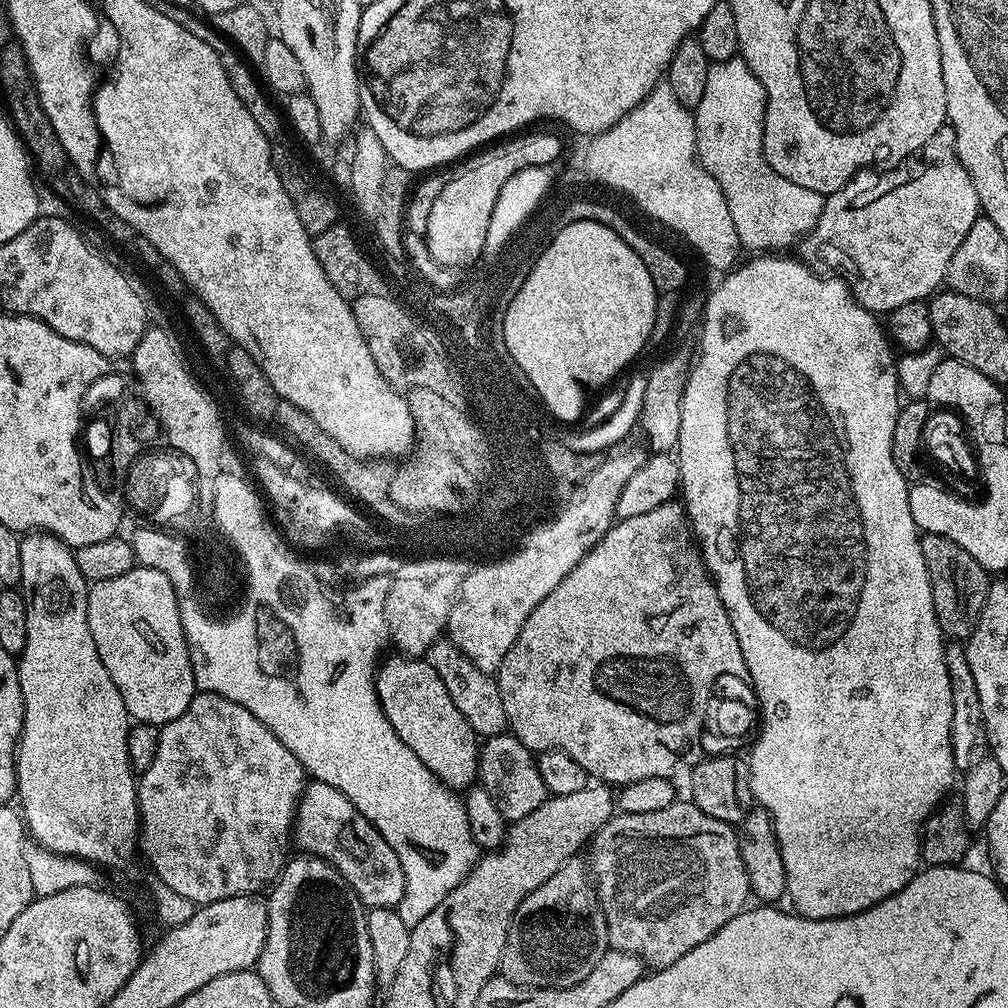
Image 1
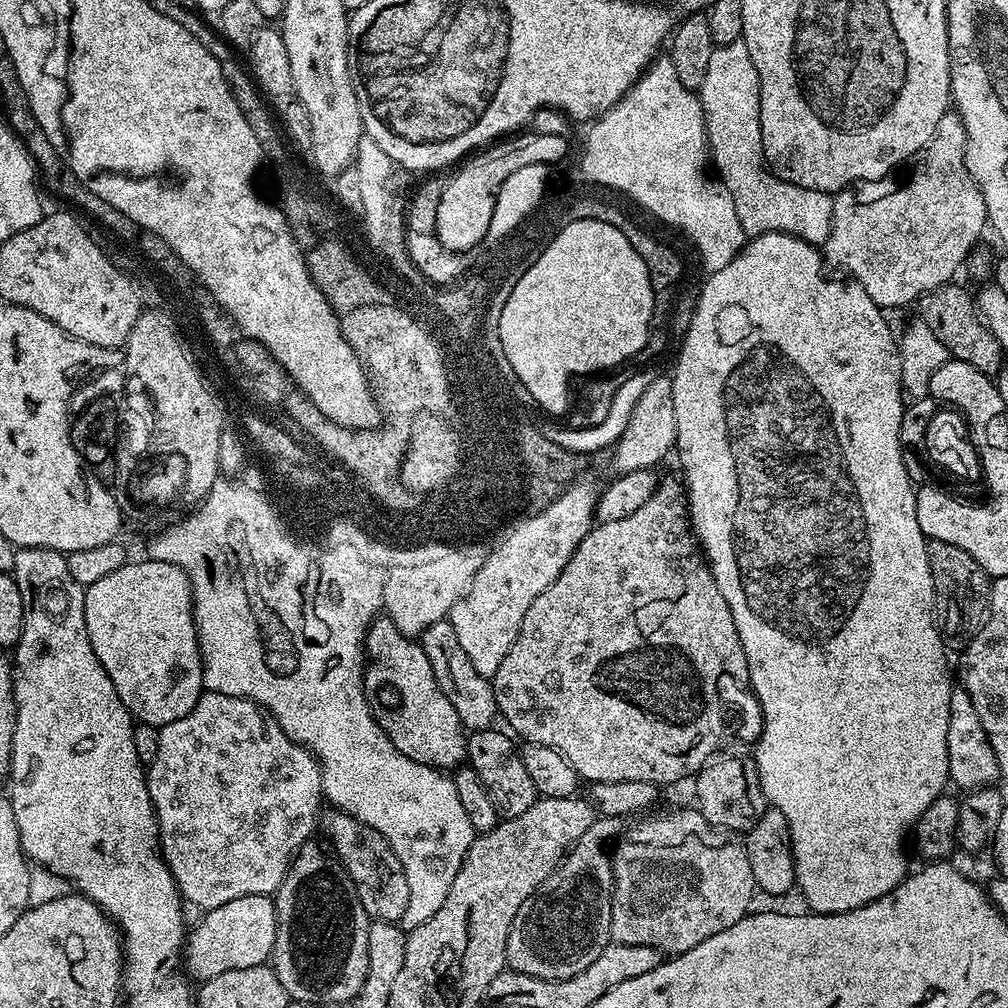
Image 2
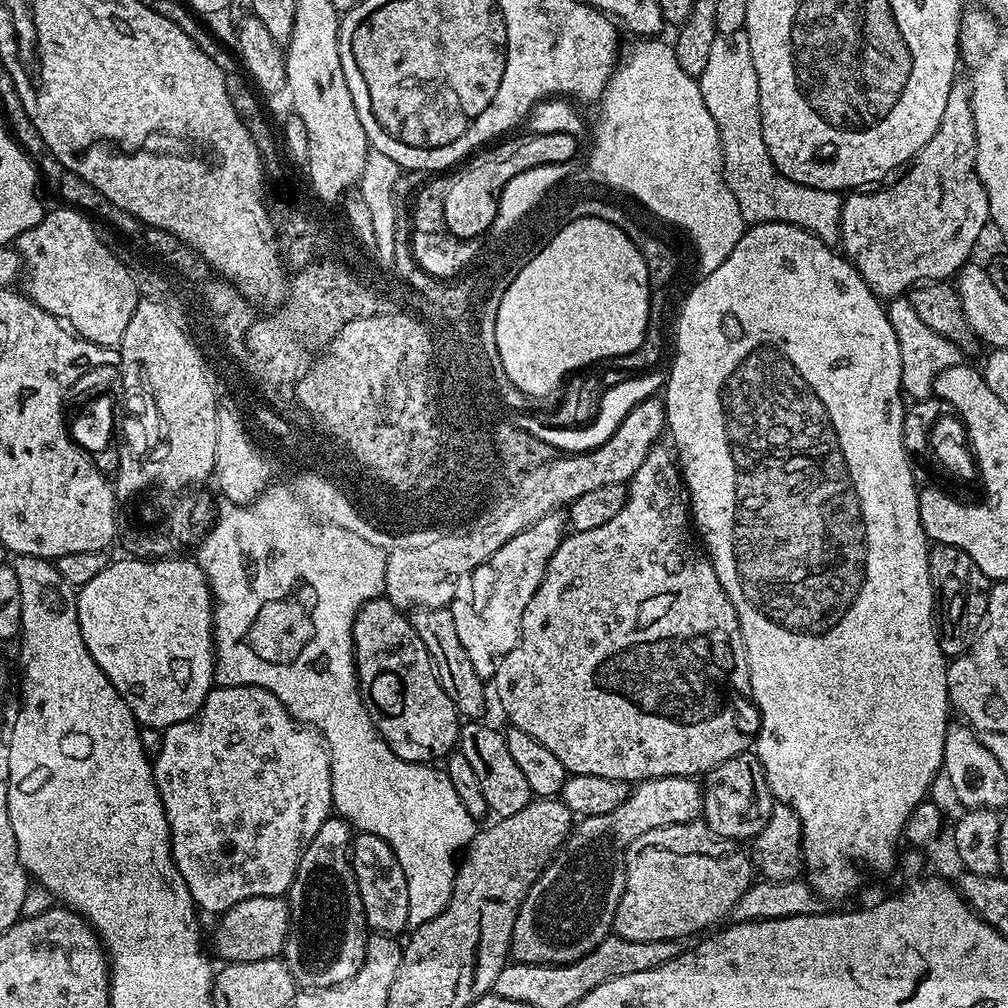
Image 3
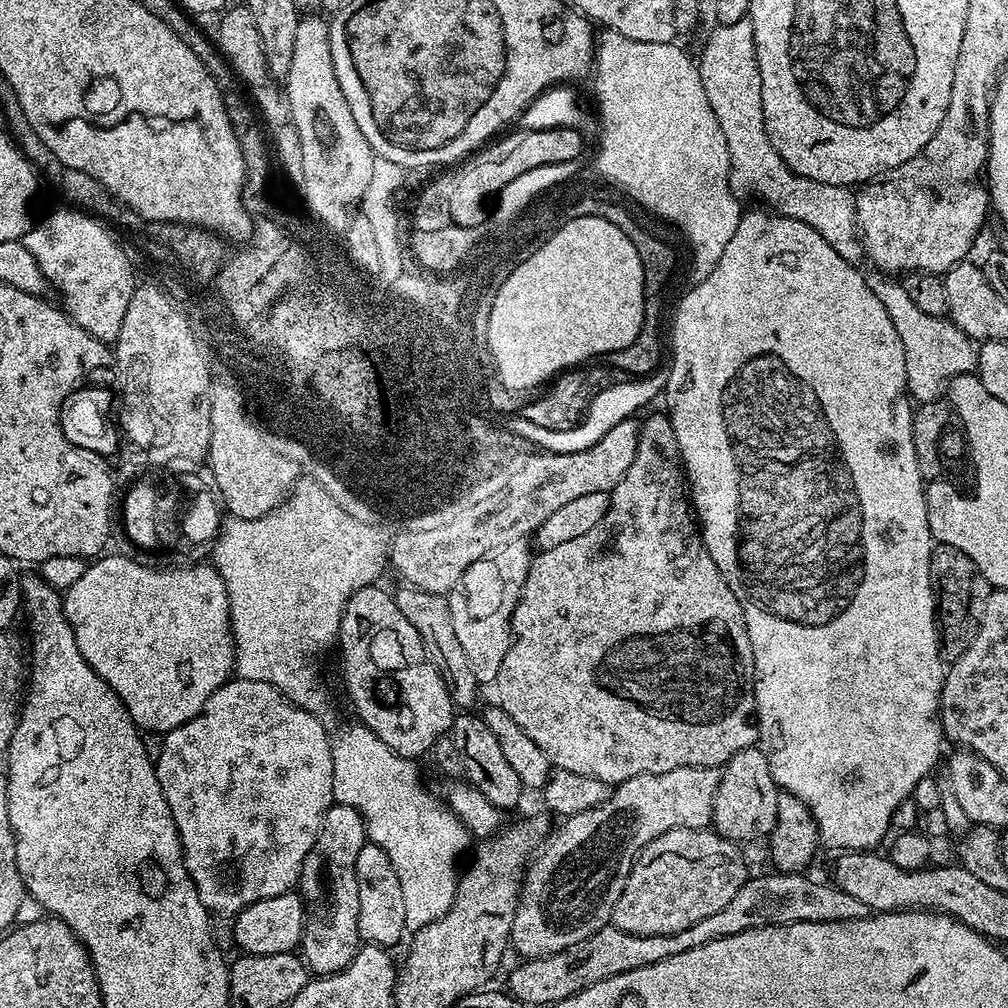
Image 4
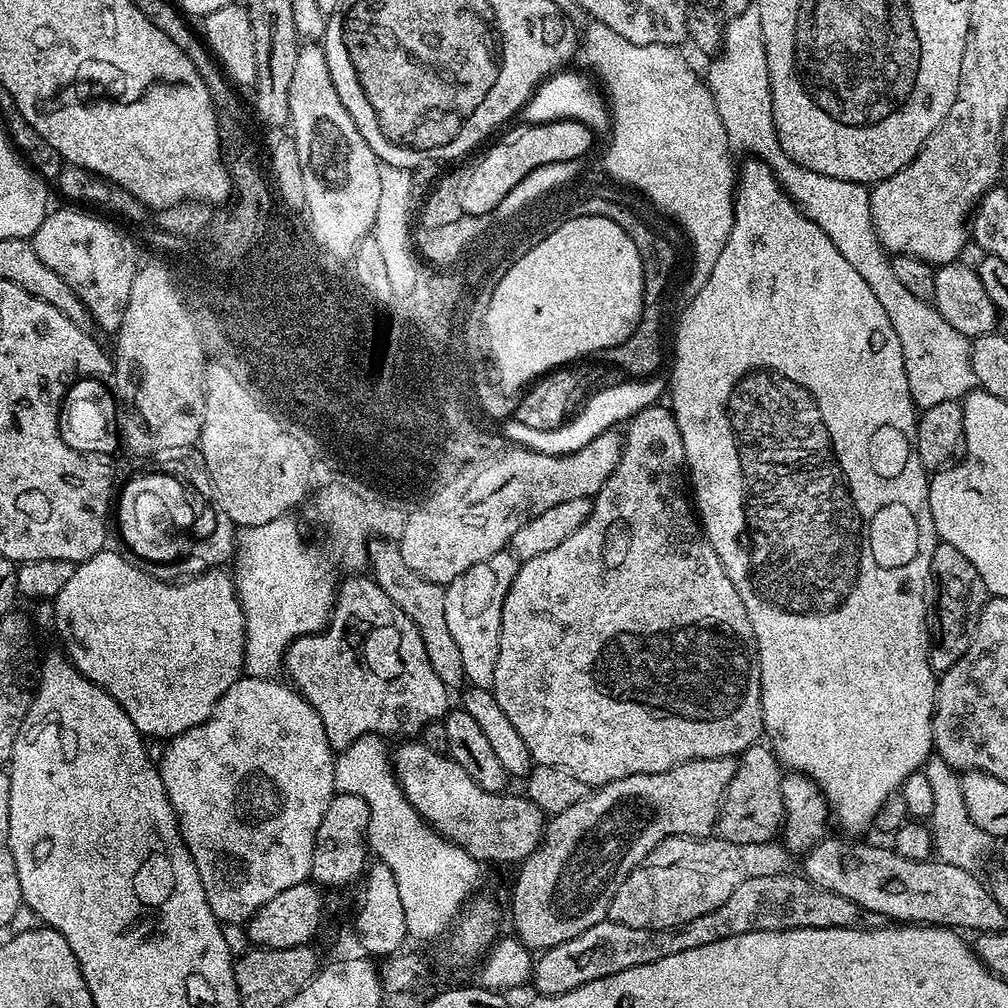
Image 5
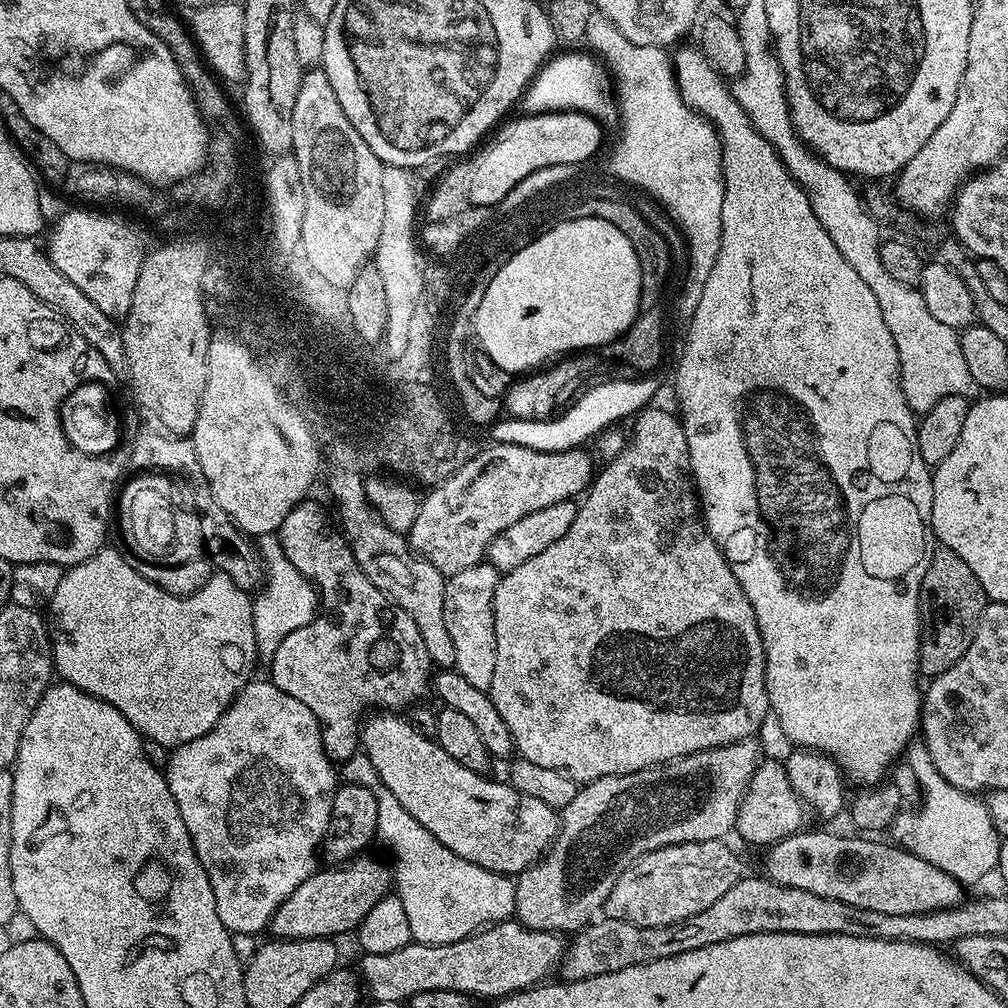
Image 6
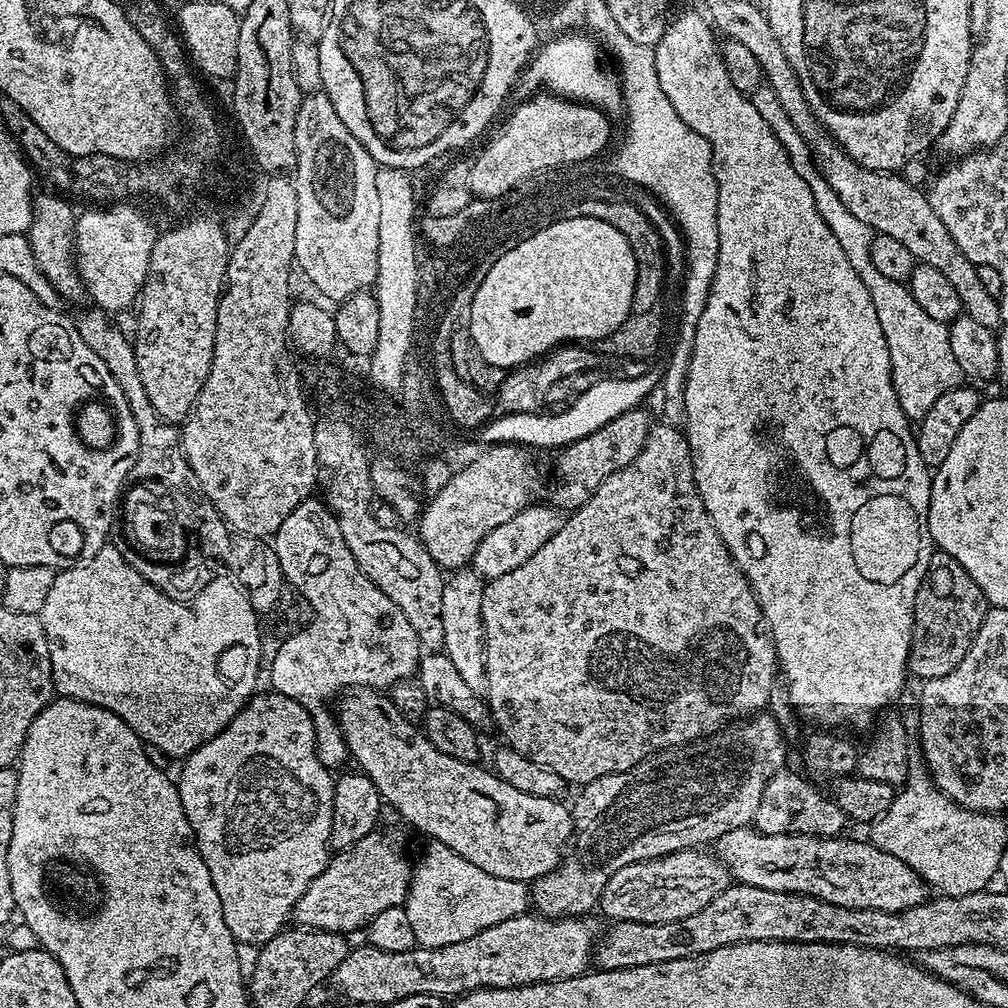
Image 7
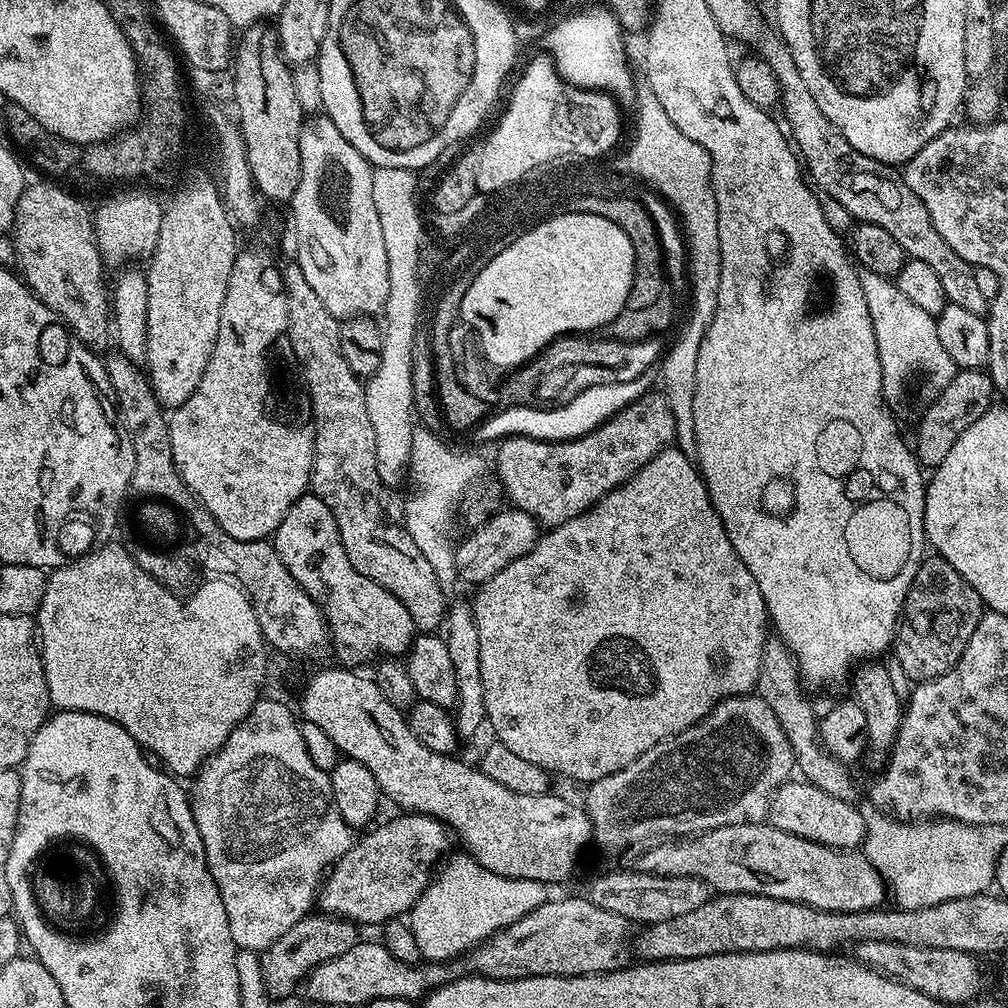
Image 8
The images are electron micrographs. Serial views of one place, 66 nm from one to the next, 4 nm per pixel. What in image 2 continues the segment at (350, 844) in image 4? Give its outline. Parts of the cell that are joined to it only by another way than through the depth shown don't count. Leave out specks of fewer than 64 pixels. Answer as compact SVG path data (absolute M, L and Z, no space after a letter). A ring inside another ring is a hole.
M309 842L298 849L292 857L286 878L280 883L280 889L274 893L277 929L270 967L278 974L278 982L282 982L282 990L286 990L289 1001L344 1006L359 994L366 982L370 917L358 898L356 887L347 870L321 844Z

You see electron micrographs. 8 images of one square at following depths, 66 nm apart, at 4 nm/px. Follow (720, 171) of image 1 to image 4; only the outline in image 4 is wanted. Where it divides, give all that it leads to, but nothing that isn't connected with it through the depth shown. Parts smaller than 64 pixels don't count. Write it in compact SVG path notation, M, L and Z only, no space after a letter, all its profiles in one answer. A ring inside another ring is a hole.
M745 18L742 22L717 24L707 35L704 53L698 56L698 67L706 98L710 98L710 110L714 110L714 118L718 118L726 137L732 167L728 172L728 185L733 194L737 198L756 195L765 209L814 226L842 258L863 261L864 243L860 241L860 230L856 227L856 192L846 186L830 186L794 174L794 170L782 162L778 150L770 146L762 114L762 74L758 74L751 20Z

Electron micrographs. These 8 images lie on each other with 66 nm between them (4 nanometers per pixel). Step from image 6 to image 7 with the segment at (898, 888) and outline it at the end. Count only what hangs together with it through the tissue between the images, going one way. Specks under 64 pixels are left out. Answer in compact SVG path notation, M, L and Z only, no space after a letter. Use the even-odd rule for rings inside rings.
M749 826L722 834L722 838L714 841L714 852L729 877L737 884L813 896L822 902L847 908L901 912L924 903L924 879L906 866L906 862L886 854L884 850L878 850L867 839L844 839L762 834Z

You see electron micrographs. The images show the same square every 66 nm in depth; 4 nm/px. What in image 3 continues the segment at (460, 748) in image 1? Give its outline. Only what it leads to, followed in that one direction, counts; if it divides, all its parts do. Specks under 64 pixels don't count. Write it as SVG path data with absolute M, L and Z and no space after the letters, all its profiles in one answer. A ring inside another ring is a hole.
M386 598L366 602L354 618L352 650L356 654L356 681L360 684L364 705L390 750L394 750L398 758L415 764L443 761L457 747L462 717L446 690L442 690L430 654L426 646L422 646L422 638L412 629L411 619Z

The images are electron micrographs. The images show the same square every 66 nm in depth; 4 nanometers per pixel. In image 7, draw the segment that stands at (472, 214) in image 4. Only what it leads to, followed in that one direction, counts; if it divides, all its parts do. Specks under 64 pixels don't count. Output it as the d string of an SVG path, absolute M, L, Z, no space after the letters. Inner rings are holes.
M537 94L515 106L500 133L481 152L475 153L476 170L472 180L482 199L503 192L510 184L518 186L535 171L564 162L582 162L609 147L613 125L608 117L588 104L578 104L562 96Z

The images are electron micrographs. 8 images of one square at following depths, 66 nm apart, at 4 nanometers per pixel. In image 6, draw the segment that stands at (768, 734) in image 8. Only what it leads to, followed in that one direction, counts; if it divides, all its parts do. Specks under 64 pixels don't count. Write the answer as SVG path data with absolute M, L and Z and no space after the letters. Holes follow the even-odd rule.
M755 739L740 740L736 744L727 744L711 748L709 752L695 752L689 756L679 756L677 760L667 760L664 764L655 764L653 768L643 768L634 774L622 774L621 776L607 776L598 778L594 782L583 785L575 794L574 802L566 806L559 813L560 830L556 834L548 851L540 857L536 863L531 864L526 871L519 873L515 877L516 881L516 911L515 919L525 924L530 930L542 930L543 932L558 932L561 934L575 934L581 928L587 928L601 915L606 898L610 898L610 890L614 890L614 882L626 871L639 857L653 852L659 848L665 848L671 844L685 844L686 842L706 842L707 840L718 840L727 837L727 832L731 833L736 826L736 815L740 809L742 798L750 786L750 778L754 770L762 759L760 748L756 745Z

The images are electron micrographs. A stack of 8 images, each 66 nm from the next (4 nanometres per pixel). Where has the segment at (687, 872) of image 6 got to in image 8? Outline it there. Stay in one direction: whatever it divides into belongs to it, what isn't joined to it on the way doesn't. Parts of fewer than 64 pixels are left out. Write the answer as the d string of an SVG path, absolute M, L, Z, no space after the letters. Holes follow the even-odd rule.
M631 871L608 872L598 877L592 889L586 892L587 899L592 900L594 906L602 906L602 910L618 914L636 926L678 918L678 914L687 914L710 899L708 885L697 876L655 876L649 872Z

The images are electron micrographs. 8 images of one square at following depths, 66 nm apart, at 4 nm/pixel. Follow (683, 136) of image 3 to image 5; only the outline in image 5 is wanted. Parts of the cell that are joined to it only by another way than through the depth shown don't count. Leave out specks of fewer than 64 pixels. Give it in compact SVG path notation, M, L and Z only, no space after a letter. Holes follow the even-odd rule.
M589 19L587 23L588 25L582 28L582 56L584 52L584 60L593 68L591 71L598 77L599 83L606 93L608 106L612 110L612 131L610 139L607 141L607 143L609 142L608 149L603 155L606 157L608 165L612 167L612 173L615 173L616 176L624 176L624 180L632 180L632 184L638 186L641 197L647 203L649 200L654 207L661 208L668 215L667 219L677 225L681 233L684 231L688 235L688 240L693 246L692 277L688 280L689 289L695 290L706 286L706 278L710 278L710 270L714 270L714 262L718 262L722 249L726 247L726 238L730 238L730 230L734 226L734 210L736 209L734 203L734 164L732 168L734 152L728 142L726 126L722 126L722 118L718 118L718 106L714 106L712 91L709 90L707 83L701 77L700 80L696 77L695 70L684 61L679 47L670 44L638 46L638 42L629 42L628 39L622 38L622 34L610 30L610 26L606 26L602 22Z

